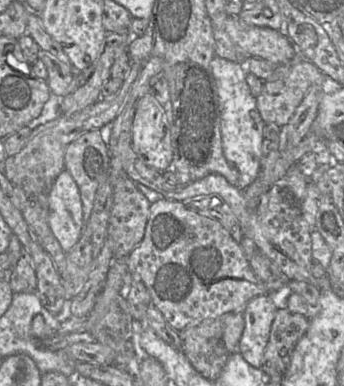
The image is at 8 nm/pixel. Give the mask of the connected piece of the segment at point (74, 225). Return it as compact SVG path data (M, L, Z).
M67 170L58 175L49 195L49 225L66 253L77 244L84 229L80 190Z

